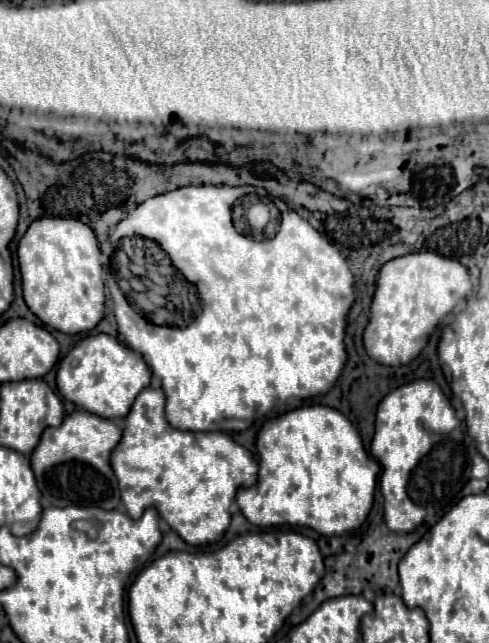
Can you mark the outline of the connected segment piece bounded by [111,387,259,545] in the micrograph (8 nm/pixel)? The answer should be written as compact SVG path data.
M145 387L133 401L127 417L121 441L111 453L111 467L121 489L121 501L127 513L137 519L147 507L155 507L159 515L191 545L215 543L231 523L229 507L239 487L255 483L257 461L251 451L241 447L227 433L193 433L179 431L165 421L165 395L163 389Z

